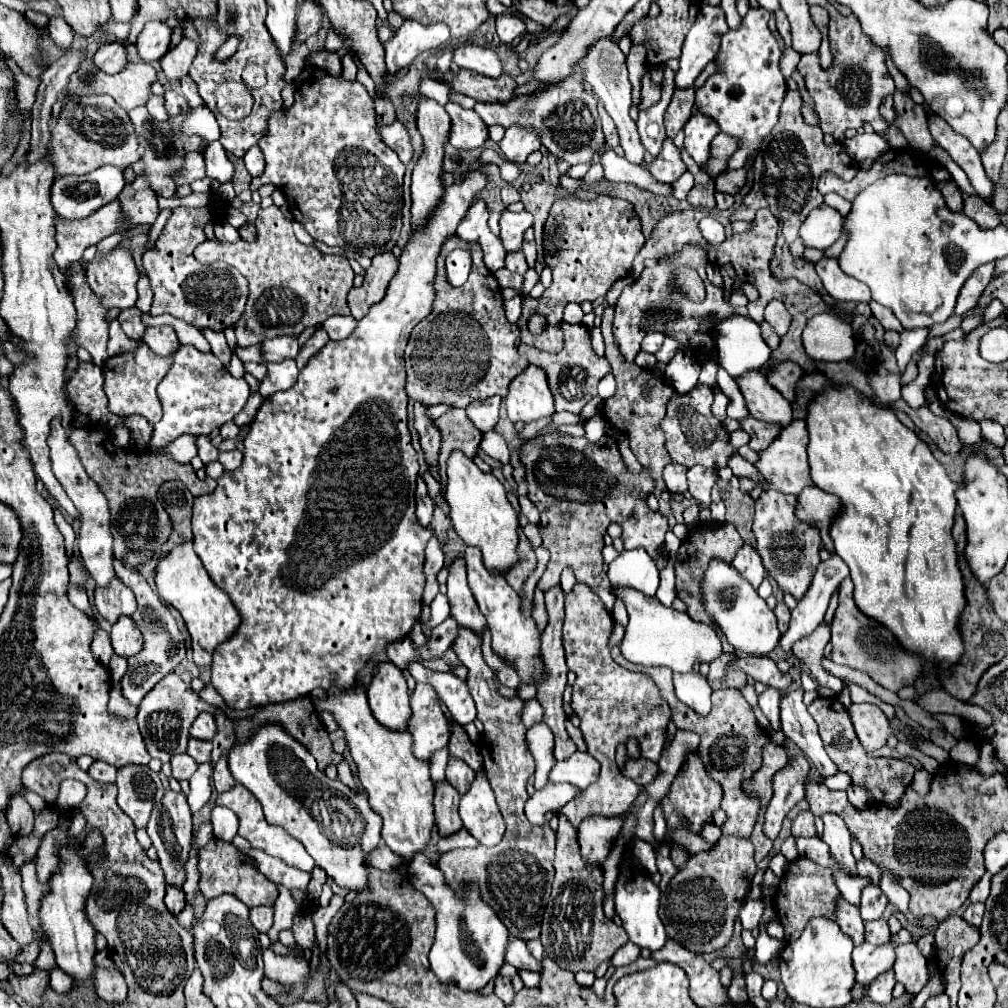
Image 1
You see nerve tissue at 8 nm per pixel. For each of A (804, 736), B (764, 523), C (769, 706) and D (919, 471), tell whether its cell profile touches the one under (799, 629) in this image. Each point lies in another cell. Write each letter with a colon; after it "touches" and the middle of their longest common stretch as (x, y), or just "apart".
A: apart
B: touches (810, 583)
C: apart
D: touches (844, 562)

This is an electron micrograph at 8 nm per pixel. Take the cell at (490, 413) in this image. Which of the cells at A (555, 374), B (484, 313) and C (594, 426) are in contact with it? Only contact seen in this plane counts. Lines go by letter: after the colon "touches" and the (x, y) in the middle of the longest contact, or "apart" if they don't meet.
A: apart
B: touches (484, 399)
C: apart

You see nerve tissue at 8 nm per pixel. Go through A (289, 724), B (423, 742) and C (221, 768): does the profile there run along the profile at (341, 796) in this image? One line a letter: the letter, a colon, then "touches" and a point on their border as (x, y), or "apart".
A: touches (291, 737)
B: apart
C: touches (229, 769)

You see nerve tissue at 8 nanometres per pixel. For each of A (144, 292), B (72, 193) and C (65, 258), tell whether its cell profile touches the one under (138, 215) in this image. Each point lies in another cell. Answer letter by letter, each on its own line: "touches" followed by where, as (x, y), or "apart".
A: apart
B: touches (121, 191)
C: touches (122, 211)

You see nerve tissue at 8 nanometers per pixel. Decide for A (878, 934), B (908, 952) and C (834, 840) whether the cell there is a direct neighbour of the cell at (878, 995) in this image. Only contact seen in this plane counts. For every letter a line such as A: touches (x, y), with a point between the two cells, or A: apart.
A: apart
B: touches (894, 974)
C: apart

